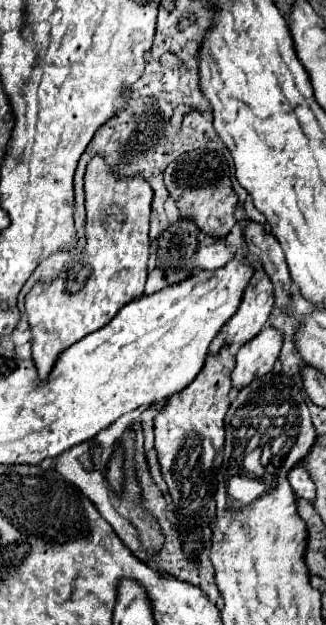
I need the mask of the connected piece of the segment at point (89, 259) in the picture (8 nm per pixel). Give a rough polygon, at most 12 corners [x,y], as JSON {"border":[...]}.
{"border":[[86,168],[80,266],[24,304],[42,382],[144,294],[150,184]]}

